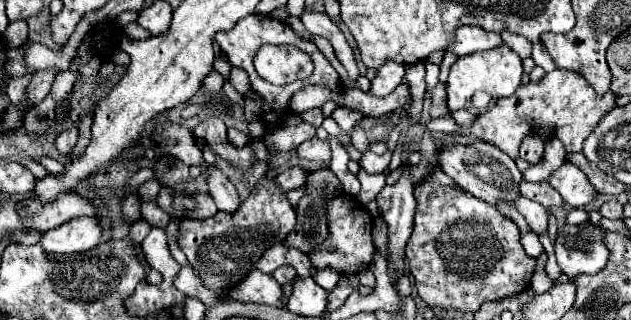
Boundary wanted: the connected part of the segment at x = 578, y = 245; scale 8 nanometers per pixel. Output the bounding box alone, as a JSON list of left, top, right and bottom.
[555,225,611,279]

